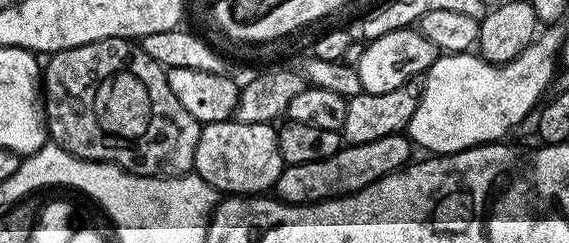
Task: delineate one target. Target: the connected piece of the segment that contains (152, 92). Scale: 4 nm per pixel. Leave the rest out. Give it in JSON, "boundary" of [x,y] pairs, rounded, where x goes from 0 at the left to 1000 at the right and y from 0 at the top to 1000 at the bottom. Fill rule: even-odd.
{"boundary":[[[218,152],[197,160],[176,160],[162,177],[148,177],[141,193],[109,202],[95,222],[91,259],[77,300],[77,461],[81,469],[81,527],[84,564],[93,593],[105,601],[112,621],[125,630],[128,646],[139,646],[144,663],[178,663],[190,679],[206,679],[209,695],[220,695],[223,712],[241,712],[244,728],[323,728],[339,700],[344,654],[344,588],[351,588],[351,539],[357,502],[343,481],[302,391],[302,358],[295,358],[292,284],[253,214],[248,181]]]}

